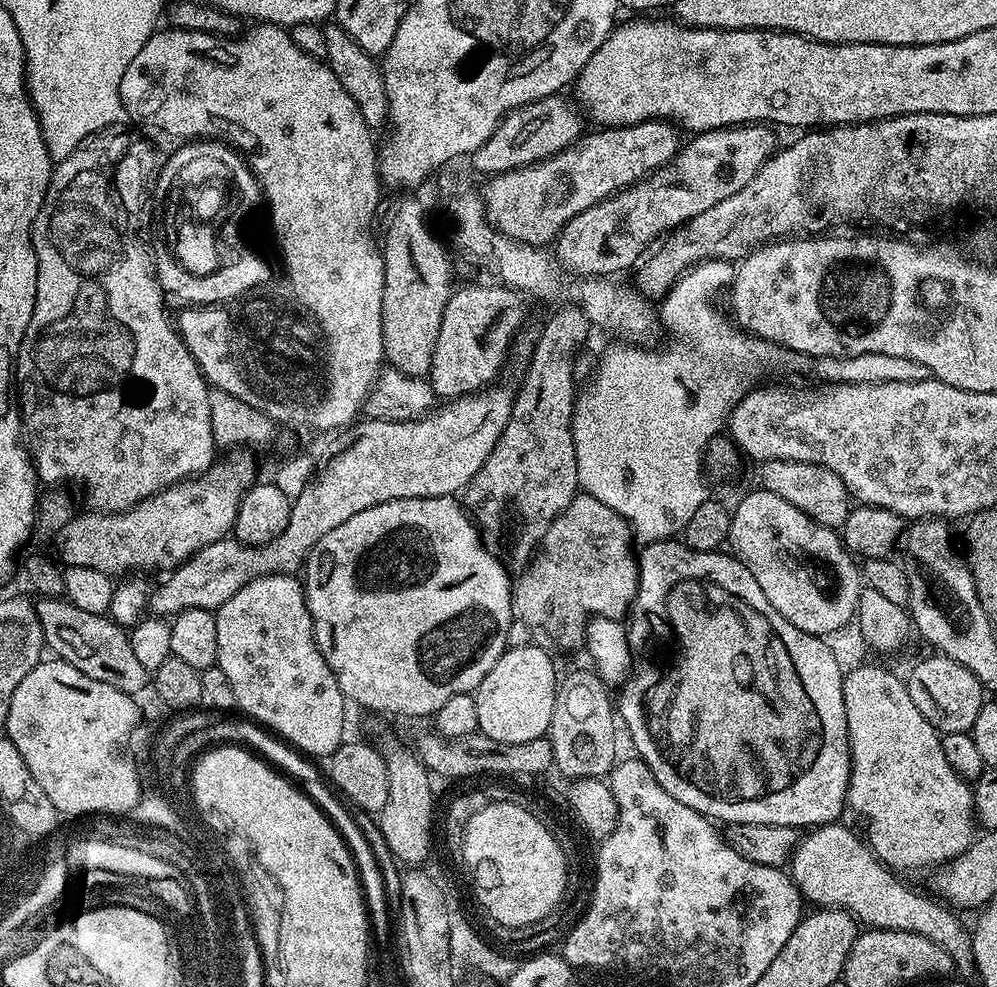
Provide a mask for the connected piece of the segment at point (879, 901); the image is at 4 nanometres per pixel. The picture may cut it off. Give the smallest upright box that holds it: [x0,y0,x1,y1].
[790,823,976,969]

